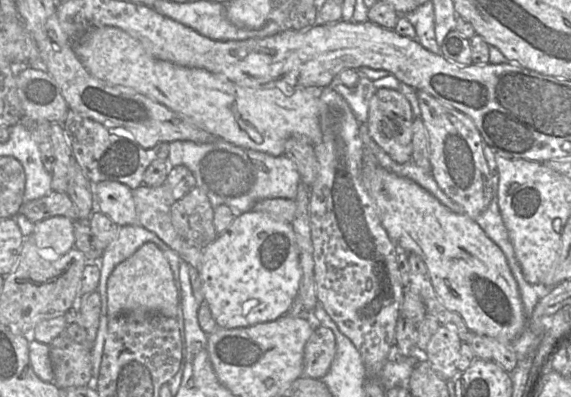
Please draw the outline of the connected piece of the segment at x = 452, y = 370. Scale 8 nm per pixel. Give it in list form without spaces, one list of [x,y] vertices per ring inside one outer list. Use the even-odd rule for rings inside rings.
[[[440,325],[426,348],[426,360],[443,380],[455,379],[458,374],[457,362],[460,357],[460,340],[452,327]]]

